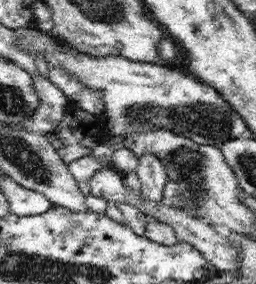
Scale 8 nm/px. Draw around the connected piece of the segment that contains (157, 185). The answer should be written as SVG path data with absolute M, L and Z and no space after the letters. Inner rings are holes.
M145 151L139 156L135 169L142 184L142 193L151 200L163 200L163 187L169 181L163 161L156 154Z

